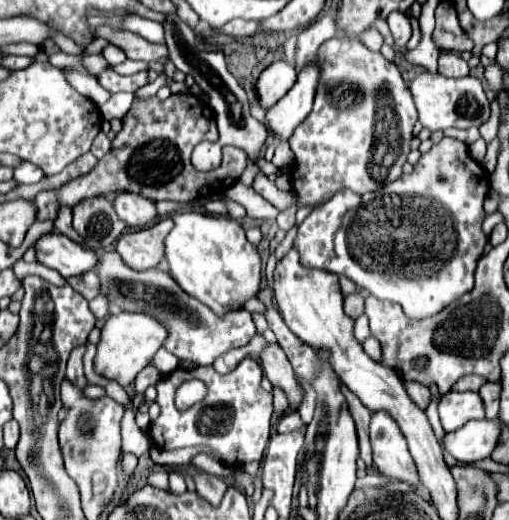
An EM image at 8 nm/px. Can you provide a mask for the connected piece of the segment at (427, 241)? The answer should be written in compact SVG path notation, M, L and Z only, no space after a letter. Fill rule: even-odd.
M443 137L443 141L439 145L433 145L427 155L421 155L409 177L401 177L399 181L365 195L357 195L345 189L335 193L335 197L331 197L327 205L315 207L311 215L299 225L295 249L301 253L301 263L305 267L345 275L357 287L369 291L377 299L399 303L407 317L425 319L439 313L439 309L445 309L447 305L451 305L451 301L459 299L463 293L473 289L475 265L483 255L483 247L487 243L487 237L481 229L485 219L483 201L487 191L489 173L477 161L471 159L467 145ZM431 265L433 277L409 277L409 273L419 273L419 269L427 273Z

